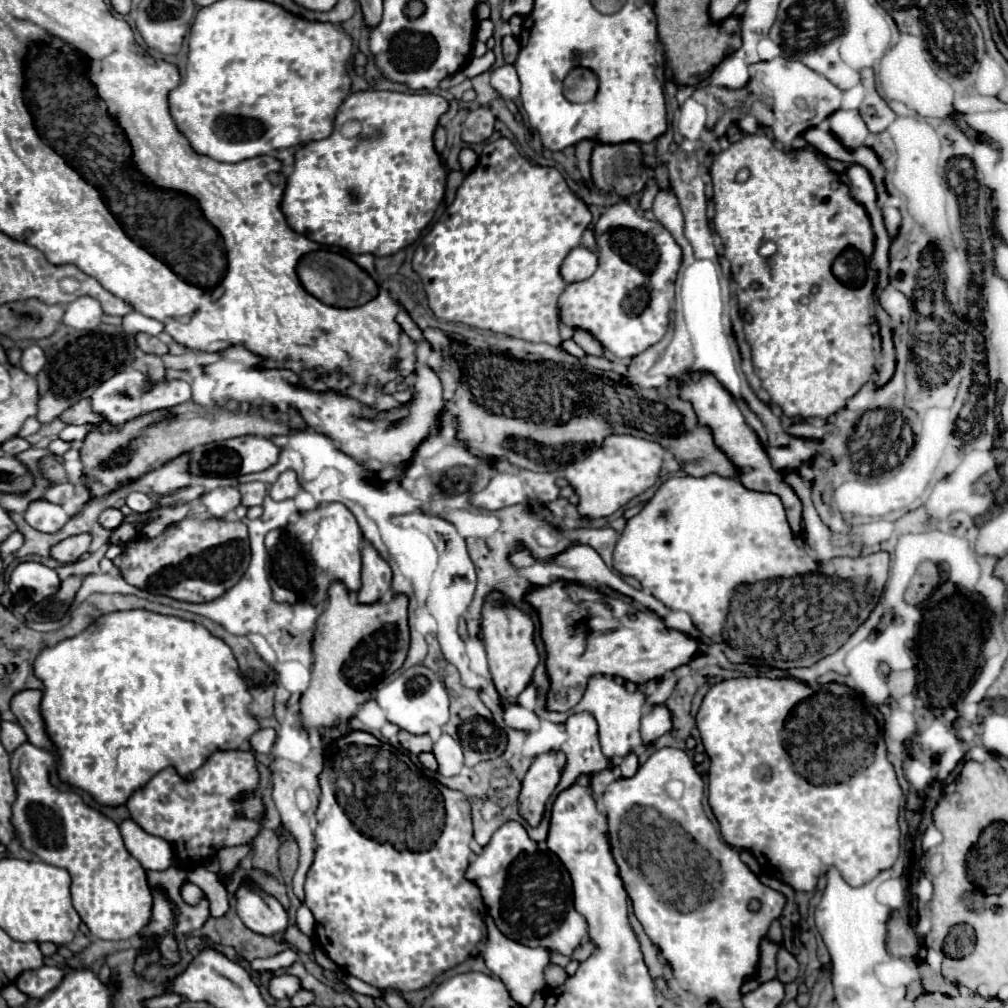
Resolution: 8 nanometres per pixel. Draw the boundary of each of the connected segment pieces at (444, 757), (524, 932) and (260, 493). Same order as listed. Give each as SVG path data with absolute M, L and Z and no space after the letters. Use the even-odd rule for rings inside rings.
M443 734L435 746L433 746L433 754L439 762L439 774L441 776L455 776L459 774L459 770L463 768L463 752L461 752L461 744L455 738L449 738L447 734Z
M507 822L493 834L483 854L469 864L465 878L481 890L489 916L513 942L571 956L587 936L587 922L573 906L569 872L553 852L541 852L519 822Z
M247 482L247 484L239 486L239 492L241 492L241 504L245 508L251 508L251 506L263 504L263 498L267 494L267 486L263 482Z

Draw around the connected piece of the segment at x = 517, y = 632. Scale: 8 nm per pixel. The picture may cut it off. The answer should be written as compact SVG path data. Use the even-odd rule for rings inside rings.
M491 594L483 606L481 620L481 638L487 650L489 672L495 684L495 690L501 698L517 698L531 682L533 670L539 662L537 646L533 642L533 622L519 608L503 602L501 594Z

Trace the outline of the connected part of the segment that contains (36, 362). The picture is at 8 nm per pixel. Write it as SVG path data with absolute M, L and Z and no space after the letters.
M37 344L25 348L19 366L27 374L37 374L41 370L41 366L45 366L45 354L43 354L43 350Z

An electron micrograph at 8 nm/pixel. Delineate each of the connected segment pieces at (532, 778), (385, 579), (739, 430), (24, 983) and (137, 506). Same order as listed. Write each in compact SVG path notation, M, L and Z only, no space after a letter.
M555 752L541 754L533 760L527 770L519 794L519 814L527 820L529 826L537 826L543 818L545 804L553 794L557 782L561 778L561 766L557 762Z
M369 544L363 550L361 582L363 582L363 586L357 592L357 602L359 604L375 604L375 602L381 602L383 596L391 590L391 568L375 552L375 548L369 546Z
M699 374L697 378L689 378L689 380L679 382L679 398L691 402L699 424L713 432L715 446L731 460L731 464L739 472L737 478L741 480L741 484L745 488L757 490L757 492L773 492L781 498L781 502L785 506L785 512L787 512L789 526L791 526L793 534L799 536L801 534L801 500L797 498L793 488L781 478L781 474L771 466L759 438L747 426L741 410L737 408L733 396L723 388L723 384L713 374Z
M41 966L37 970L23 972L15 984L22 992L33 999L42 999L47 992L55 990L65 978L65 972L57 966Z
M131 492L127 496L127 506L133 510L133 512L145 512L149 510L153 504L153 496L149 494L141 494L141 492Z

